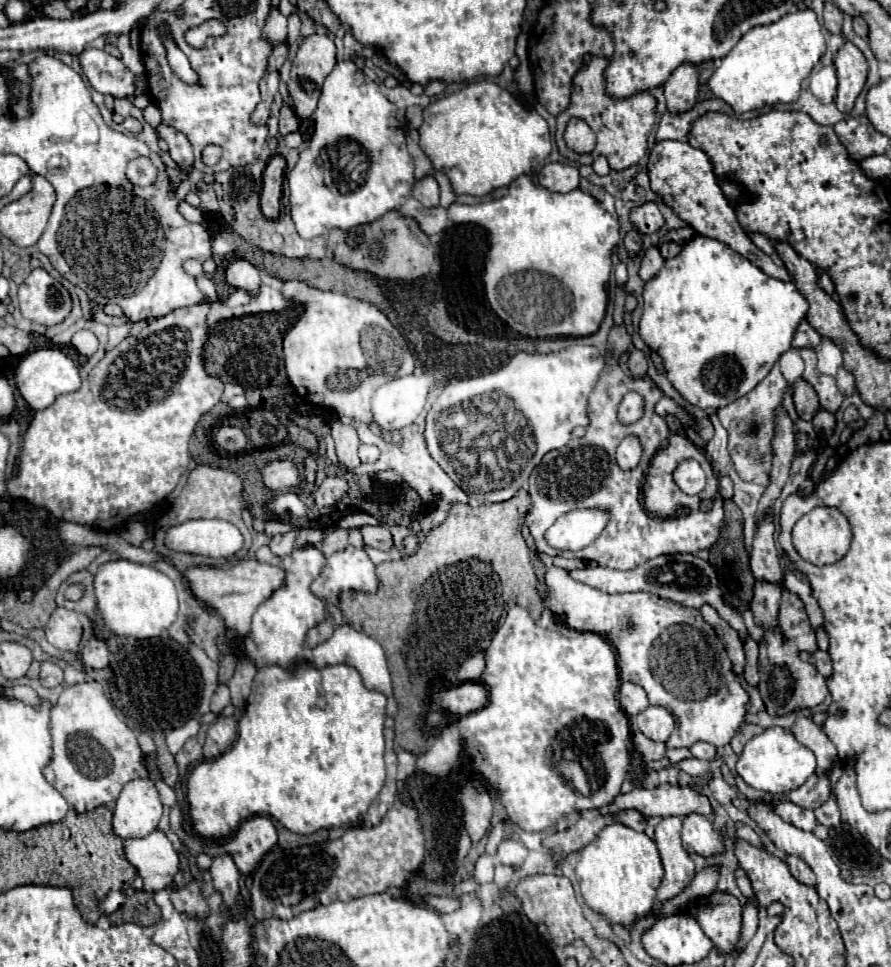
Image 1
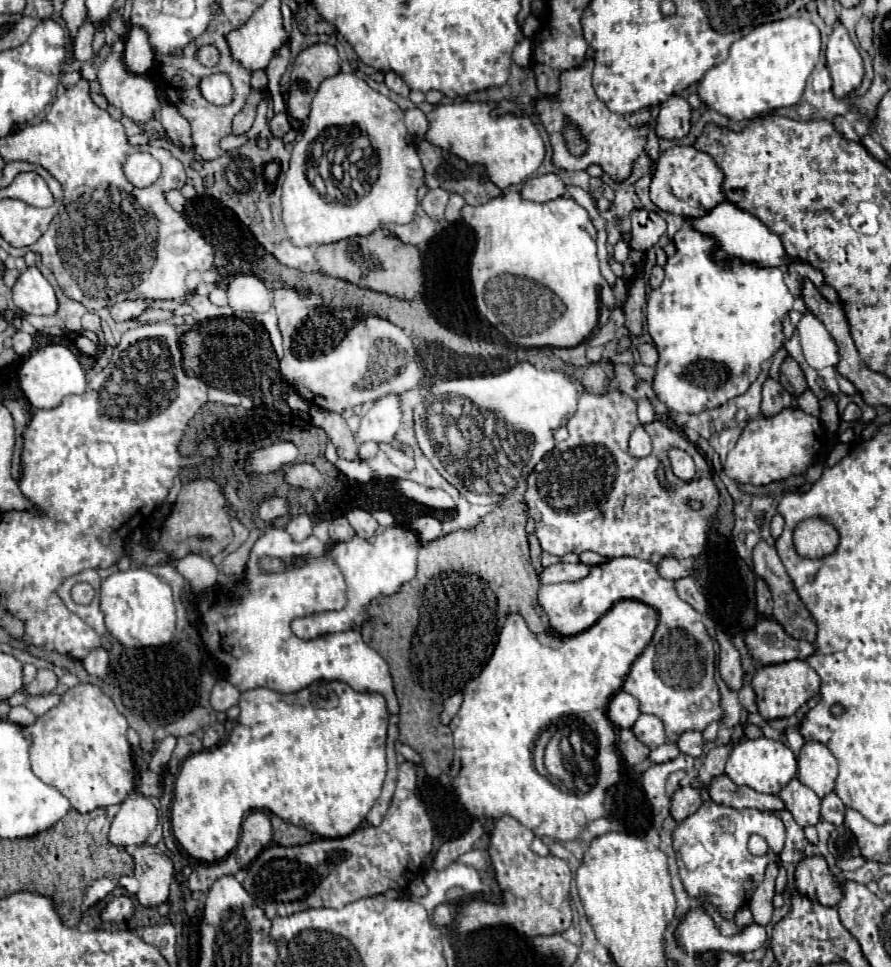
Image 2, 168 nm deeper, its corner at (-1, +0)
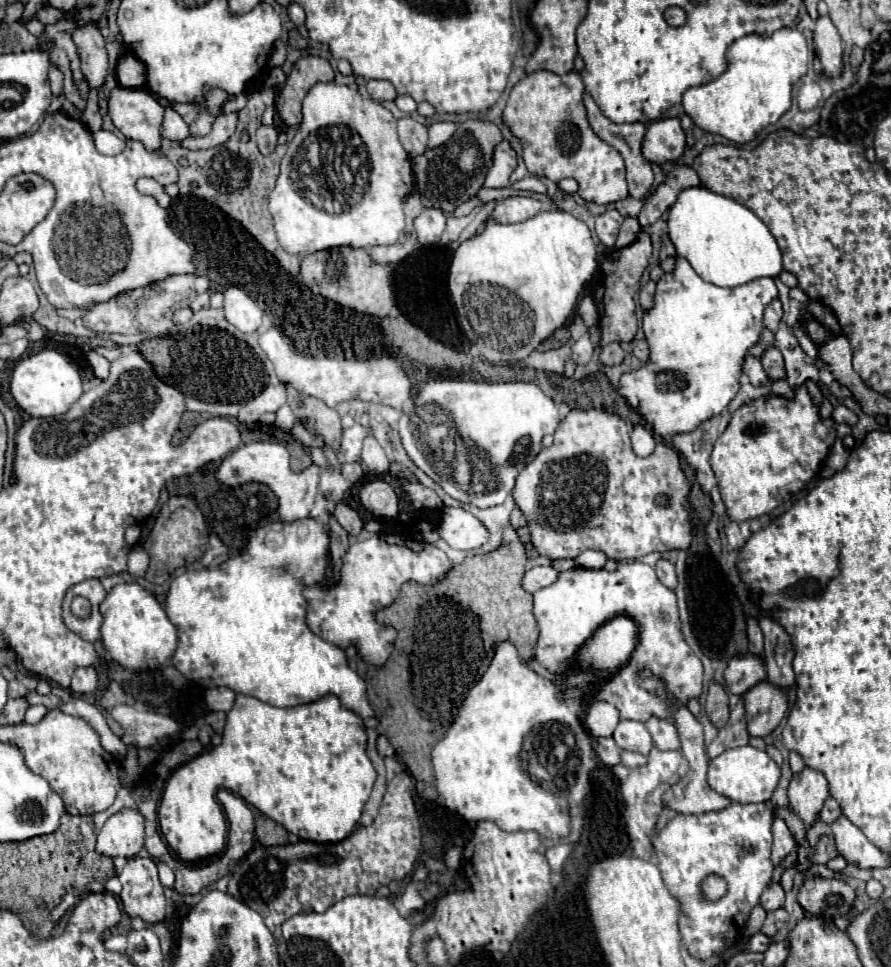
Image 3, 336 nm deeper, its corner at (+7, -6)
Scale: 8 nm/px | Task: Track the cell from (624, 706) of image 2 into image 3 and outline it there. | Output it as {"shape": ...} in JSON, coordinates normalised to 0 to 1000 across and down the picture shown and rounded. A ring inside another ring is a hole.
{"shape":[[[668,726],[661,728],[659,740],[657,740],[657,751],[663,761],[686,761],[695,749],[695,736],[688,732],[688,728],[679,726]]]}

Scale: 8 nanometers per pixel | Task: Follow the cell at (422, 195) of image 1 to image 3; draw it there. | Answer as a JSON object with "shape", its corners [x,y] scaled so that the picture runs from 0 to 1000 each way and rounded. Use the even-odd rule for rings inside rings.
{"shape":[[[477,215],[466,225],[466,238],[468,238],[470,252],[475,252],[475,254],[488,252],[499,238],[499,228],[502,228],[502,223],[493,215]]]}

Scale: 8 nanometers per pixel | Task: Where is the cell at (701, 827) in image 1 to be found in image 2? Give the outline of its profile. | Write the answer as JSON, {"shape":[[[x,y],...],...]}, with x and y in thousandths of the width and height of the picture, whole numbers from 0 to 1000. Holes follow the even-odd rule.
{"shape":[[[791,827],[785,838],[771,844],[767,850],[760,852],[755,858],[755,877],[762,879],[767,873],[789,873],[796,885],[796,891],[785,896],[782,900],[764,902],[767,918],[771,927],[787,929],[800,935],[814,951],[823,951],[825,943],[841,935],[847,918],[856,912],[861,893],[874,885],[881,873],[881,854],[877,846],[868,840],[854,840],[847,836],[820,836],[820,834],[805,834],[802,829]],[[843,862],[852,862],[863,871],[863,881],[859,885],[845,885],[838,881],[838,869]]]}

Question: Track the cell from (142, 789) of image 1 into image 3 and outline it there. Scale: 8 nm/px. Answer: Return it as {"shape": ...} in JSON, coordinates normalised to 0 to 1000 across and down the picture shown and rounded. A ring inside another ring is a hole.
{"shape":[[[138,836],[127,842],[109,865],[109,881],[118,885],[149,887],[163,871],[163,846],[158,840]]]}

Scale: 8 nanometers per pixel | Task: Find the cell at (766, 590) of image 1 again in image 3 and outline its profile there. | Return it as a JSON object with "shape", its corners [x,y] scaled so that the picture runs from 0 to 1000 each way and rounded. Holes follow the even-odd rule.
{"shape":[[[836,676],[818,683],[814,693],[814,709],[823,718],[836,718],[841,711],[859,703],[859,680]]]}

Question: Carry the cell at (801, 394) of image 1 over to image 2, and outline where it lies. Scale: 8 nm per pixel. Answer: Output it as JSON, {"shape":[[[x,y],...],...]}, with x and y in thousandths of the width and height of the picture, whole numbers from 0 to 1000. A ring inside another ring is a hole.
{"shape":[[[883,368],[877,376],[874,395],[877,395],[877,399],[881,399],[881,403],[886,403],[886,407],[890,407],[890,412],[895,412],[899,405],[906,403],[901,383],[897,381],[897,376],[888,368]]]}

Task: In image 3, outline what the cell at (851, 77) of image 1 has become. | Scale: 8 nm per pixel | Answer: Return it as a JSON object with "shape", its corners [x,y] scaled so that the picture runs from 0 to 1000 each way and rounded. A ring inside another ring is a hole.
{"shape":[[[919,17],[915,23],[912,46],[919,52],[919,62],[926,72],[926,79],[939,81],[946,77],[946,48],[939,29],[930,17]]]}

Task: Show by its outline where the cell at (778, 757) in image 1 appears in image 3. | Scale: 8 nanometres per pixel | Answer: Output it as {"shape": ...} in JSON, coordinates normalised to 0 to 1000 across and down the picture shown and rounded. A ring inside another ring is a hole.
{"shape":[[[845,771],[814,776],[809,782],[796,788],[796,800],[793,800],[793,809],[802,819],[829,831],[861,829],[868,823],[874,805],[877,805],[877,794],[872,792],[872,788],[859,776],[850,776]]]}

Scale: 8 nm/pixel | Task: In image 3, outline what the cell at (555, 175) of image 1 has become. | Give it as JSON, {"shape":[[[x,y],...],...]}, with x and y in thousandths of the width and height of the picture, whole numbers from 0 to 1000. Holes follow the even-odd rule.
{"shape":[[[571,203],[558,209],[556,217],[551,219],[551,225],[558,230],[587,230],[596,223],[607,219],[607,209],[596,203]]]}

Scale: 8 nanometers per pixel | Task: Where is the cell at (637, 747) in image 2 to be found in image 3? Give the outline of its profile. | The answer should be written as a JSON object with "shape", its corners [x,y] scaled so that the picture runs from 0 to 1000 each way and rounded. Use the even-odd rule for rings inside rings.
{"shape":[[[670,763],[668,765],[668,778],[679,792],[697,790],[697,778],[699,776],[690,769],[688,763]]]}

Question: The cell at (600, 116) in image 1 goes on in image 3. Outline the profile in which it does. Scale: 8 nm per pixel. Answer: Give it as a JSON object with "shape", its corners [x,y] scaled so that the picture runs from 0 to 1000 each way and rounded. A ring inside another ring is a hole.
{"shape":[[[614,72],[598,74],[574,93],[565,124],[587,145],[587,165],[596,180],[612,182],[621,188],[645,184],[650,188],[650,201],[657,207],[686,211],[706,203],[701,170],[697,159],[663,134],[654,97],[657,89],[648,74],[632,79]]]}

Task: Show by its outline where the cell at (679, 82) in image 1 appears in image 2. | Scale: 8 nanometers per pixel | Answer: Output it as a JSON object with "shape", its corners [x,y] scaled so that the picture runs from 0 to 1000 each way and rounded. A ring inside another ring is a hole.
{"shape":[[[753,99],[749,105],[742,108],[735,137],[740,143],[746,145],[762,145],[773,139],[773,124],[776,124],[776,110],[764,99]]]}

